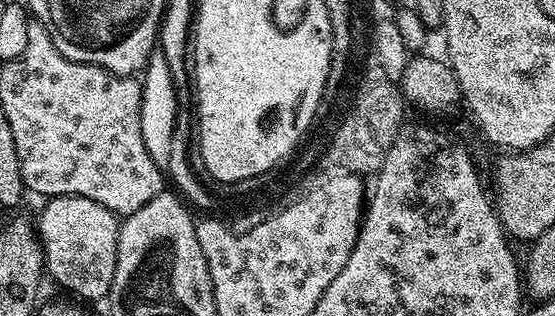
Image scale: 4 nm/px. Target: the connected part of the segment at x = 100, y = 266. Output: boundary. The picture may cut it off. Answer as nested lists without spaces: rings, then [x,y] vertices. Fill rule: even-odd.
[[[53,195],[45,203],[48,204],[41,209],[40,216],[34,219],[34,226],[40,248],[44,250],[47,278],[73,291],[77,300],[103,300],[114,279],[121,220],[110,209],[106,209],[106,205],[90,201],[90,197]]]

